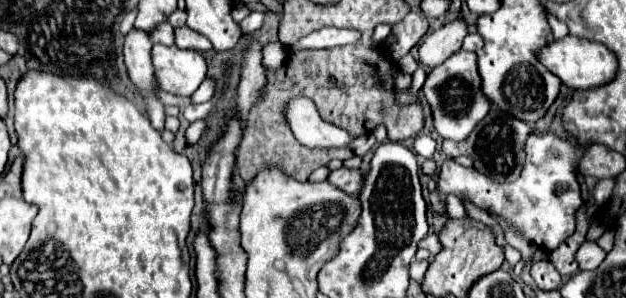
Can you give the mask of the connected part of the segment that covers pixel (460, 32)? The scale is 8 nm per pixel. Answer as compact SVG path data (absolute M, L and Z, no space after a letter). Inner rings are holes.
M454 20L450 24L444 24L440 30L426 36L422 46L418 48L420 64L426 68L436 68L440 62L444 62L448 56L458 52L462 48L462 40L468 34L464 20Z

